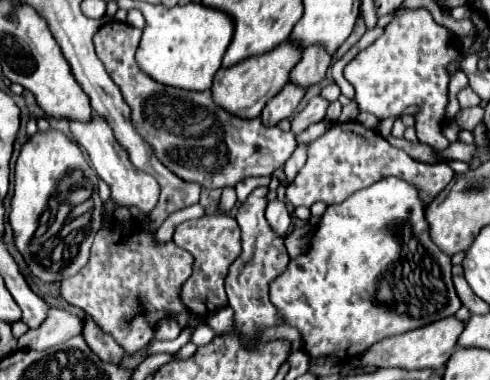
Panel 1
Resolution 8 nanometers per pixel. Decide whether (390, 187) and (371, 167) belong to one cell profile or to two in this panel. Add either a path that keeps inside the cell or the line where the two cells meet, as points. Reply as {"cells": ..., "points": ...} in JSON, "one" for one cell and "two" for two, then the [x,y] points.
{"cells":"two","points":[[327,206],[344,202],[354,193],[368,188],[370,185],[386,177],[397,177],[411,183],[418,189],[419,196],[427,204]]}

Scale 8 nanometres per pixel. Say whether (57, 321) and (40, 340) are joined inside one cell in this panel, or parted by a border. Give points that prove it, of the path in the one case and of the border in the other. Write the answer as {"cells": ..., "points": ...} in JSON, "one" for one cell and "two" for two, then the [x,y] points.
{"cells":"one","points":[[45,329]]}

